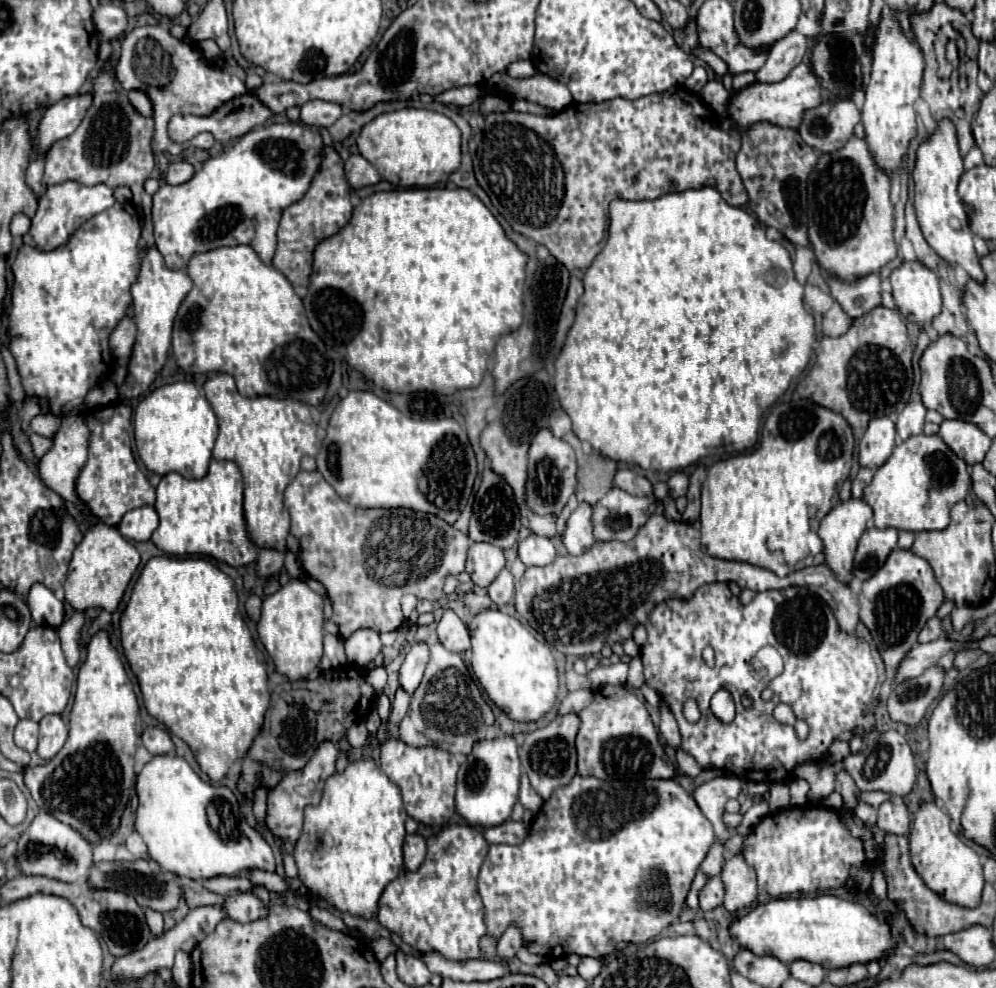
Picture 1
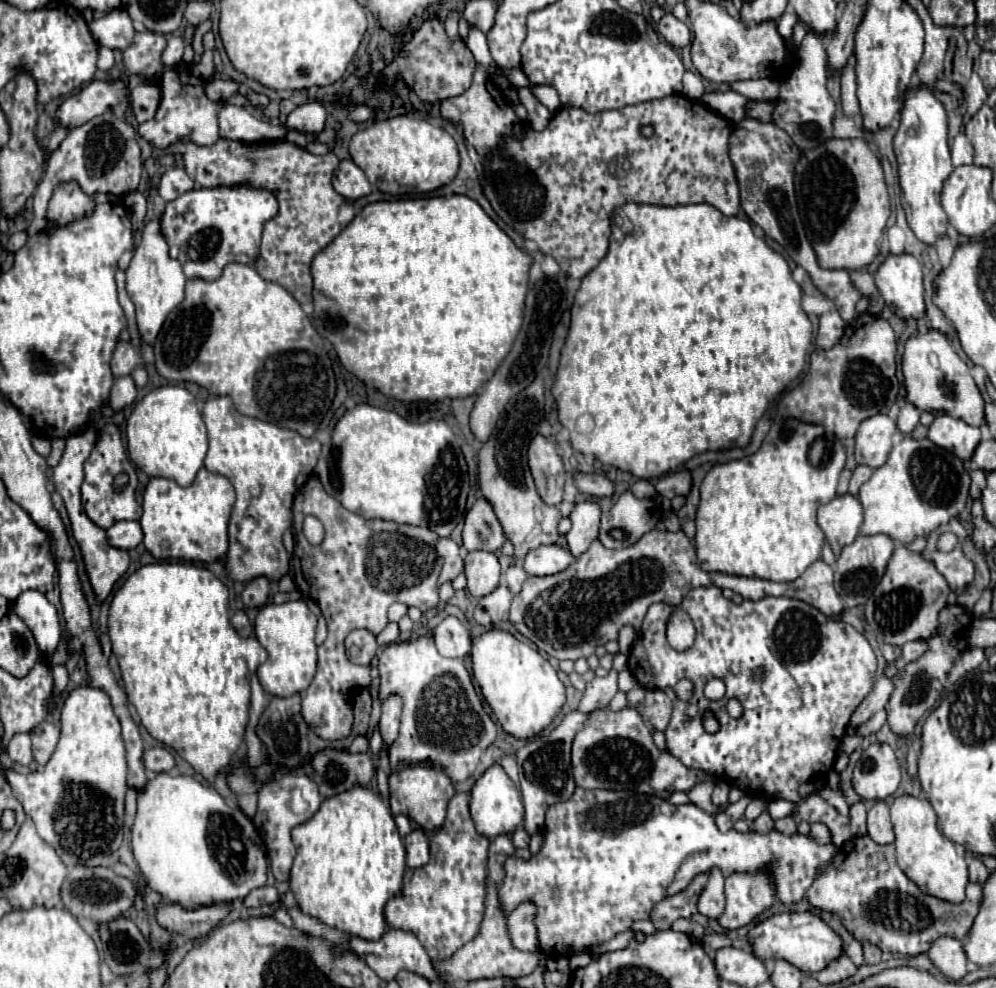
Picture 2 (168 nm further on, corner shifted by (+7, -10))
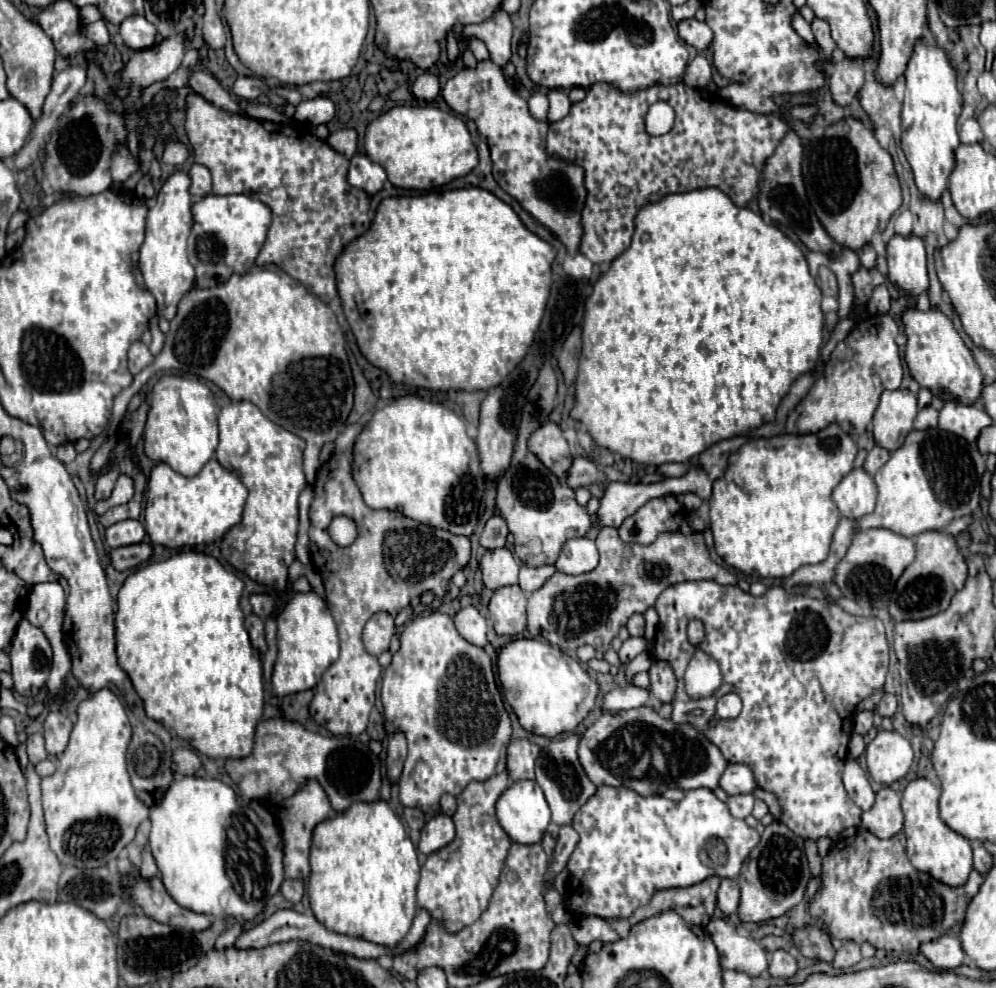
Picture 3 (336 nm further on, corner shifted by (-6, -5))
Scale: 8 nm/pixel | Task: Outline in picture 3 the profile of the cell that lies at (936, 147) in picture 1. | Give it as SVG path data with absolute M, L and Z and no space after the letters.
M920 38L914 44L914 52L906 66L906 94L902 102L902 150L912 166L918 190L940 200L948 188L948 174L952 172L952 150L960 144L956 132L956 120L962 112L962 96L958 92L956 68L950 64L944 48L928 44Z

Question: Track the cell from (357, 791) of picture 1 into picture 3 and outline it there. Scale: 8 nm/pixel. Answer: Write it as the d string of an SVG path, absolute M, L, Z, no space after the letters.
M384 800L356 802L344 814L320 822L310 850L310 908L328 930L396 948L416 916L420 864L416 848Z

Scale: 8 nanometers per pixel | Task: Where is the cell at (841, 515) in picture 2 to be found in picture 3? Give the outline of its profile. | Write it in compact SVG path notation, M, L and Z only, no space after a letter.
M854 468L844 480L834 488L832 500L836 502L844 518L860 520L864 514L870 514L876 506L876 484L874 478L864 468Z

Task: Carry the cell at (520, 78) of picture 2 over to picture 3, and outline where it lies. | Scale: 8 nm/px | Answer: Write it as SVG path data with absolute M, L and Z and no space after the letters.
M498 10L492 18L482 24L472 24L470 28L462 30L462 38L478 38L490 50L490 60L498 66L506 66L510 60L510 46L512 46L512 22L504 10Z

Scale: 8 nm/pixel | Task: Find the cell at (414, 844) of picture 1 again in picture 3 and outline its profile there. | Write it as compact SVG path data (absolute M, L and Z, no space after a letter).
M440 812L432 820L428 820L426 826L422 828L418 850L424 852L424 854L432 854L432 852L444 848L448 842L452 842L454 834L456 832L454 832L452 816Z

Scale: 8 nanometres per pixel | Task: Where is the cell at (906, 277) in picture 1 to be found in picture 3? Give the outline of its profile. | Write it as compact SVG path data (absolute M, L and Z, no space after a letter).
M892 236L888 246L888 278L906 290L912 296L928 290L928 274L926 274L926 250L924 242L910 236Z

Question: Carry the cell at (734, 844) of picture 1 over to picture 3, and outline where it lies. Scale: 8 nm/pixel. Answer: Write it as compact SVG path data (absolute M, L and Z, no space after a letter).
M724 878L720 882L720 890L718 890L718 908L730 916L738 910L738 904L740 904L740 888L738 888L738 882L736 880L730 880L730 878Z

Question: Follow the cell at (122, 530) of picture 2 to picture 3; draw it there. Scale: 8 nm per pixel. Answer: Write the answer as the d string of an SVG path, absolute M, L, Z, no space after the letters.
M122 520L106 528L106 544L110 548L138 544L142 542L144 536L146 536L146 530L138 520Z

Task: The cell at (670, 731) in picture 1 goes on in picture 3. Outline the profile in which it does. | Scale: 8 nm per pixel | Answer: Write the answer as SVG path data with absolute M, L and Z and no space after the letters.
M654 660L650 670L650 692L656 694L662 702L672 702L672 696L676 692L676 676L666 660Z

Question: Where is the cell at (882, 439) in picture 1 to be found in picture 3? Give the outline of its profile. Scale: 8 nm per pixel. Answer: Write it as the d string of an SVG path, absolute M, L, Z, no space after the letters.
M904 388L884 390L874 414L874 440L894 452L904 444L918 414L916 394Z

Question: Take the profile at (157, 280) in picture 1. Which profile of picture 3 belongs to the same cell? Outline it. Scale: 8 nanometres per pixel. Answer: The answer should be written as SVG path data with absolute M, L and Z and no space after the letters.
M182 170L172 172L162 190L156 196L156 204L146 216L146 238L140 246L140 270L146 288L154 294L158 304L158 316L172 320L180 298L194 286L194 268L188 262L186 240L190 236L194 216L192 216L192 196L190 196L190 176Z

